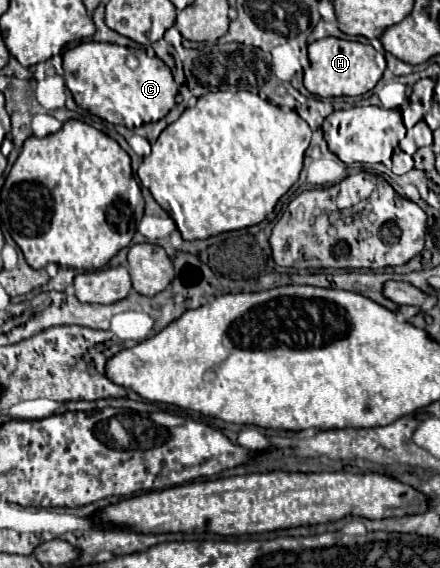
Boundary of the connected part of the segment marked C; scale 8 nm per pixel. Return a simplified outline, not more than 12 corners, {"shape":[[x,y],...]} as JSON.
{"shape":[[144,48],[64,52],[78,106],[130,130],[164,118],[178,86]]}

